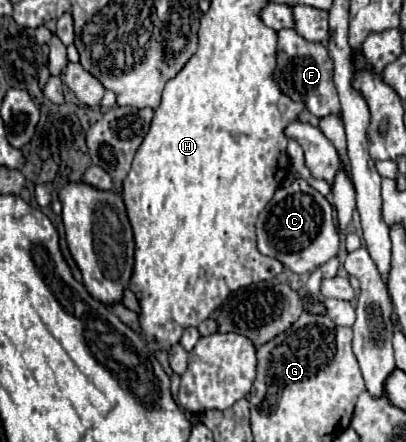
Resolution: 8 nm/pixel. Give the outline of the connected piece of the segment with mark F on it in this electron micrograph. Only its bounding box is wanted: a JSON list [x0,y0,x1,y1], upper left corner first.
[275,29,341,119]

